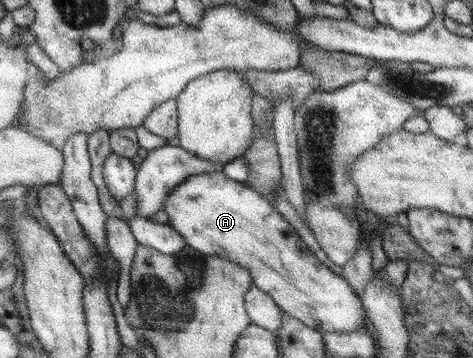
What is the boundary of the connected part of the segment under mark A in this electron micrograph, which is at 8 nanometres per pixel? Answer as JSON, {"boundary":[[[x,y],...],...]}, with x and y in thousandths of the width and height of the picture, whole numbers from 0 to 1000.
{"boundary":[[[436,483],[423,489],[408,489],[397,494],[389,511],[381,511],[366,525],[351,545],[349,567],[345,570],[345,587],[351,592],[357,609],[357,628],[391,670],[391,682],[414,704],[423,704],[433,715],[457,715],[469,723],[482,723],[507,746],[516,746],[531,777],[531,793],[537,796],[545,810],[560,816],[579,841],[579,849],[600,877],[632,894],[638,905],[662,916],[674,930],[702,927],[702,925],[732,925],[744,927],[751,916],[770,913],[772,863],[757,827],[751,827],[748,816],[736,791],[717,768],[706,765],[685,737],[677,735],[664,709],[651,698],[643,676],[630,665],[626,648],[622,648],[617,628],[613,628],[600,609],[588,595],[584,581],[573,573],[571,561],[564,561],[550,547],[548,536],[533,531],[518,514],[497,508],[486,497],[478,497],[471,483]]]}

